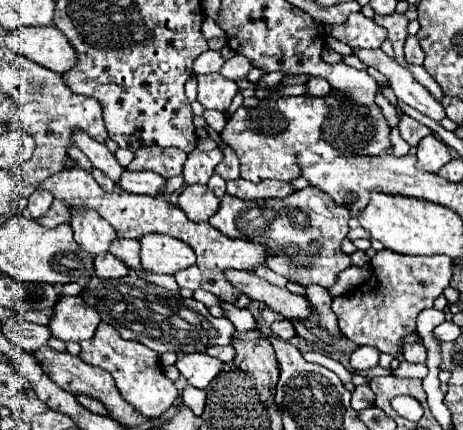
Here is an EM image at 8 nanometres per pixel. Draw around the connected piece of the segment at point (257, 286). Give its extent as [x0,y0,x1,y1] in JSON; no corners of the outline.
[226,270,312,320]

